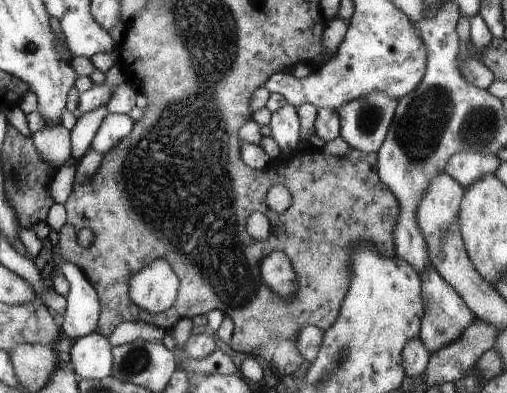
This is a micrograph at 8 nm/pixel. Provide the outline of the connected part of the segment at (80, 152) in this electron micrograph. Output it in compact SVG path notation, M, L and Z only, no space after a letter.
M100 105L90 112L83 113L77 120L76 126L70 131L72 158L80 160L85 155L96 129L107 114L105 105Z

